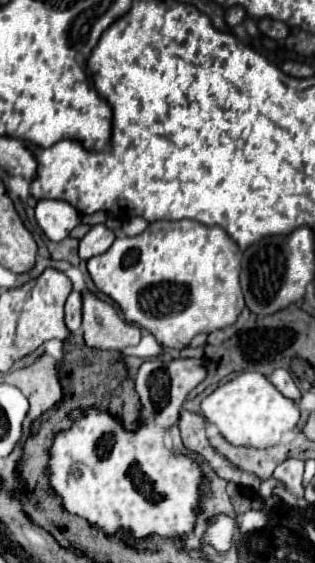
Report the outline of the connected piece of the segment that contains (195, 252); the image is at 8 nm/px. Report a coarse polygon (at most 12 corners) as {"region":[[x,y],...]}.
{"region":[[154,221],[88,261],[162,347],[244,309],[218,225]]}

